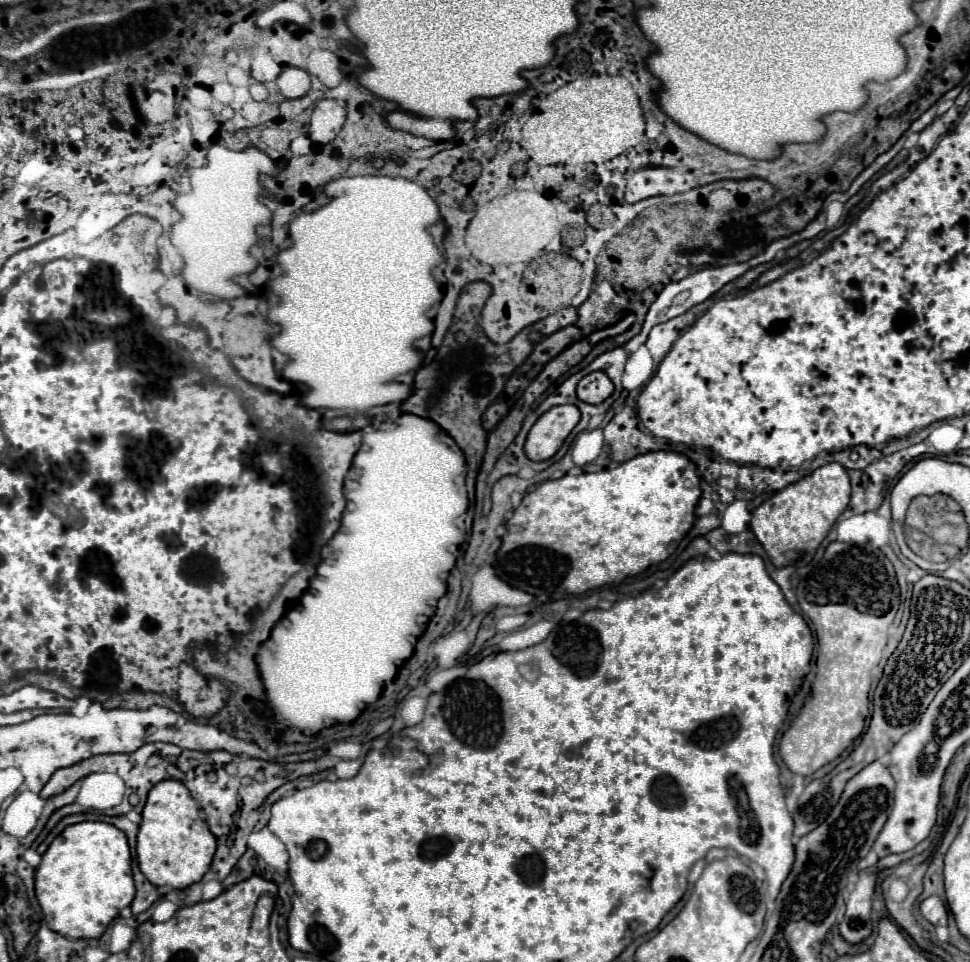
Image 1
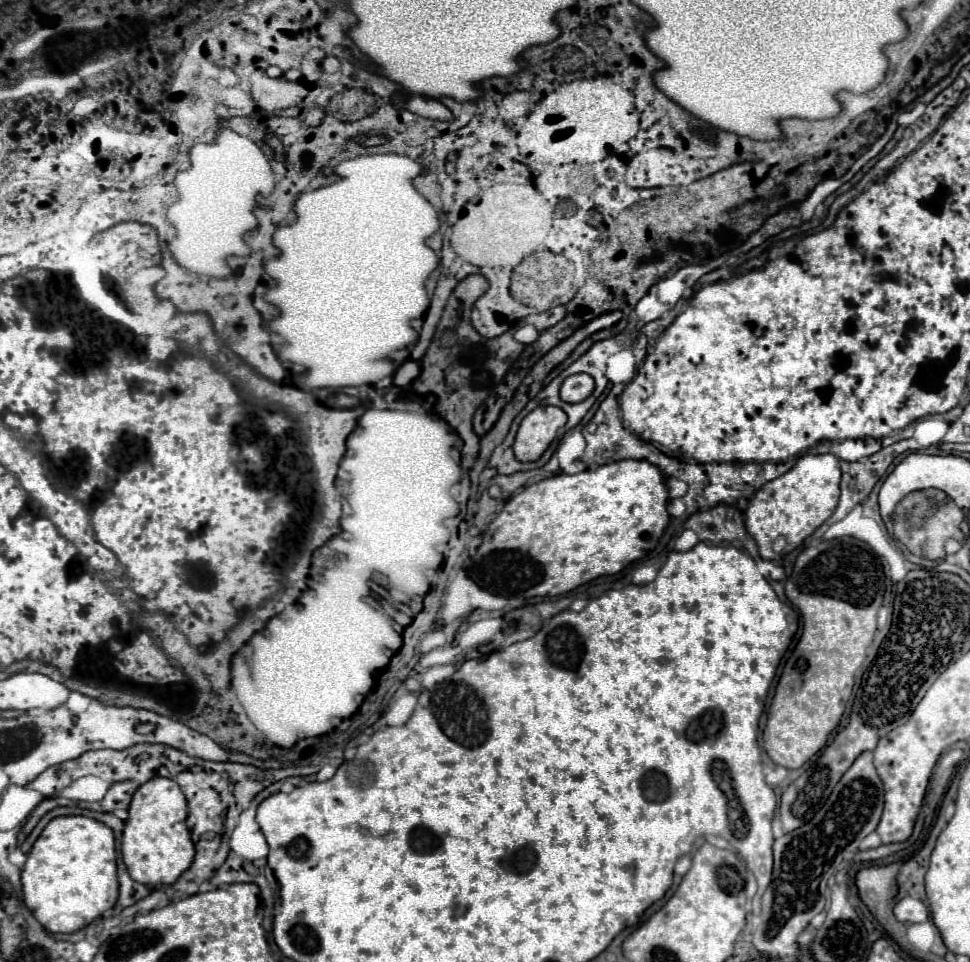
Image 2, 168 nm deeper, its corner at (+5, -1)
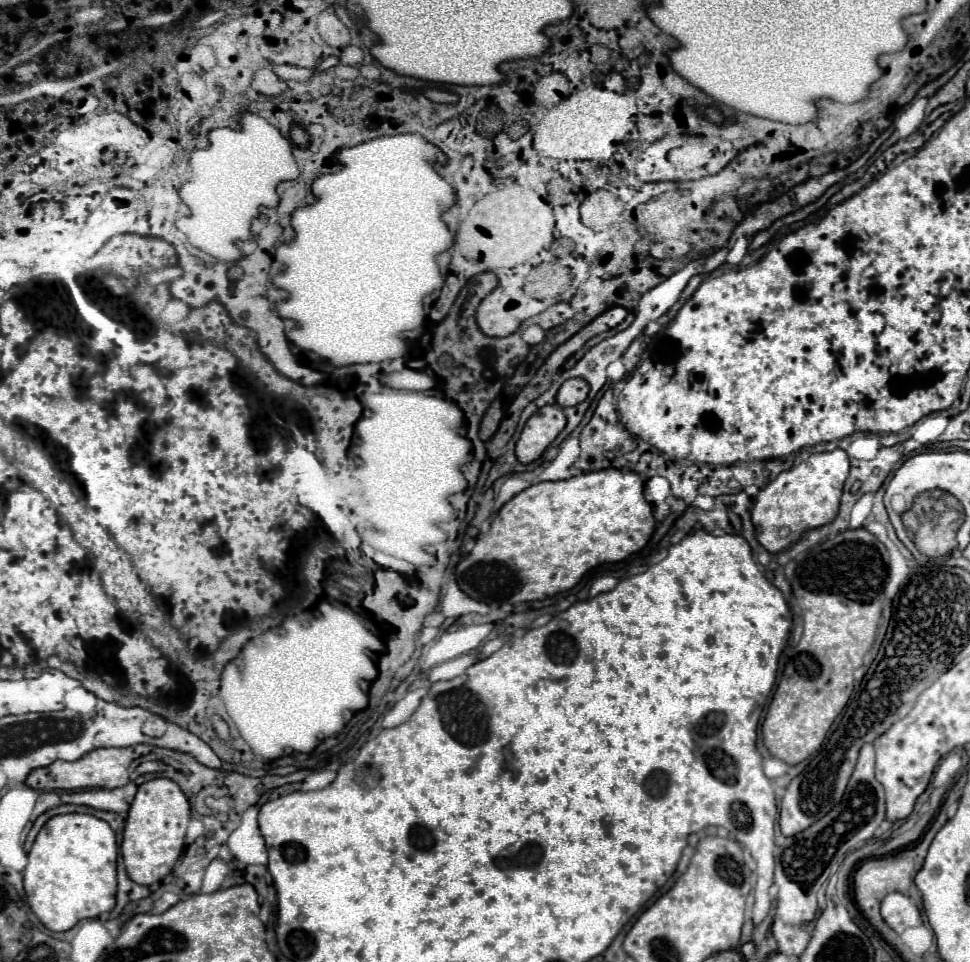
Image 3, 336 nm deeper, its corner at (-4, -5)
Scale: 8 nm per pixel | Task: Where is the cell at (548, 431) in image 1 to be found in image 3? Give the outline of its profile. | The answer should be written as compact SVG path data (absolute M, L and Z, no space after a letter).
M544 406L532 418L528 418L518 442L516 442L516 458L522 464L530 464L542 456L546 446L562 432L566 426L566 416L560 406Z

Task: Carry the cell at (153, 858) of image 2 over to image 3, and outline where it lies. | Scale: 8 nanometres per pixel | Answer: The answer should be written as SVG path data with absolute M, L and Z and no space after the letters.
M154 778L140 784L132 810L128 810L124 838L120 844L122 860L130 880L150 886L162 882L184 852L184 836L190 820L190 802L180 786L170 778Z

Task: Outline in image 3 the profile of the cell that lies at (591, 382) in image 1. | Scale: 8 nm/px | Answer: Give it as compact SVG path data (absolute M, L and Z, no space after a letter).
M570 378L560 386L556 394L556 402L558 406L566 408L566 406L580 404L586 396L588 396L588 382L584 382L582 378Z

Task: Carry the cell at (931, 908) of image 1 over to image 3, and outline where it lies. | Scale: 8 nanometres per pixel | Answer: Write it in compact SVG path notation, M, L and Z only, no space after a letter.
M892 892L886 894L880 902L880 914L884 918L884 922L896 932L902 934L904 928L910 926L920 926L922 924L922 916L918 906L904 894Z

